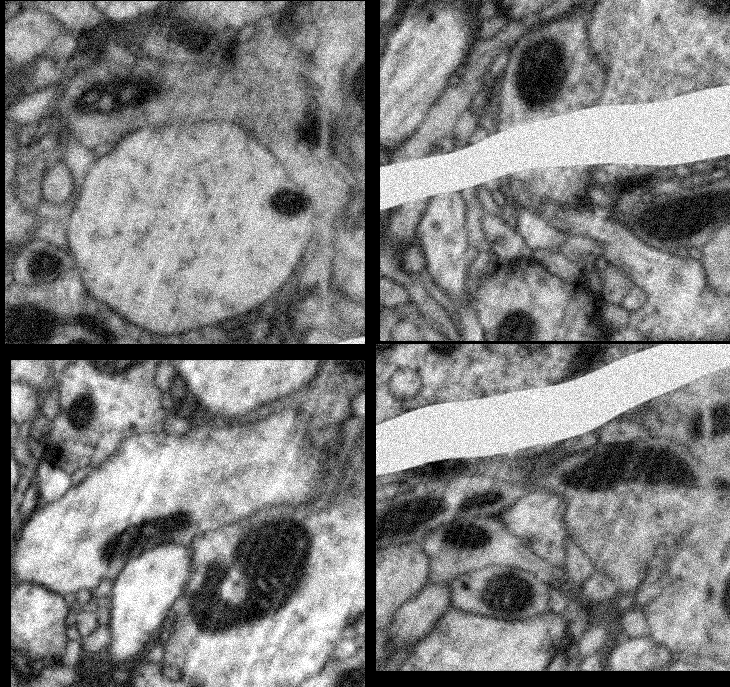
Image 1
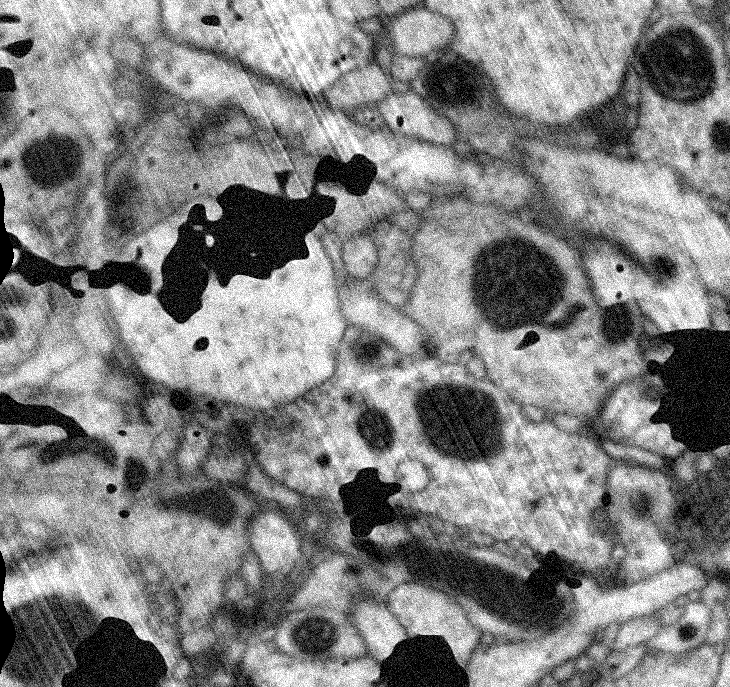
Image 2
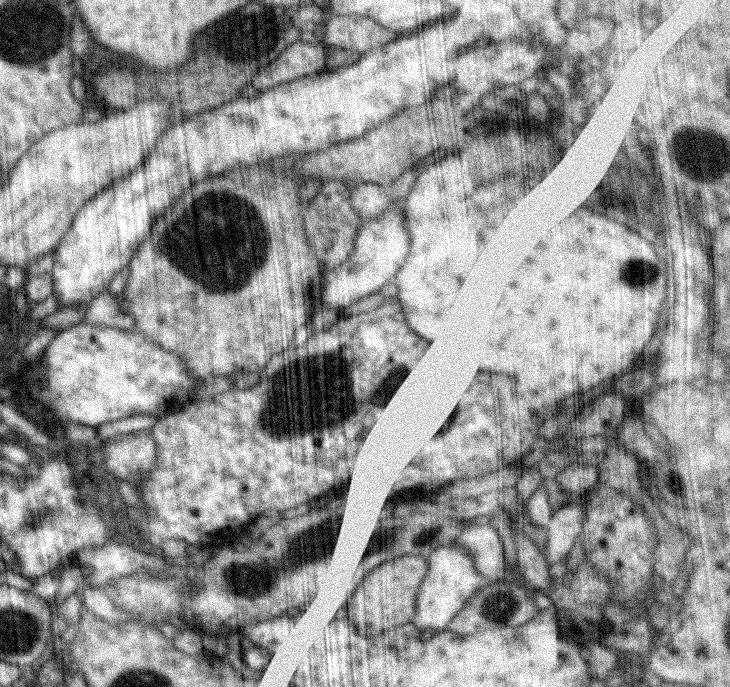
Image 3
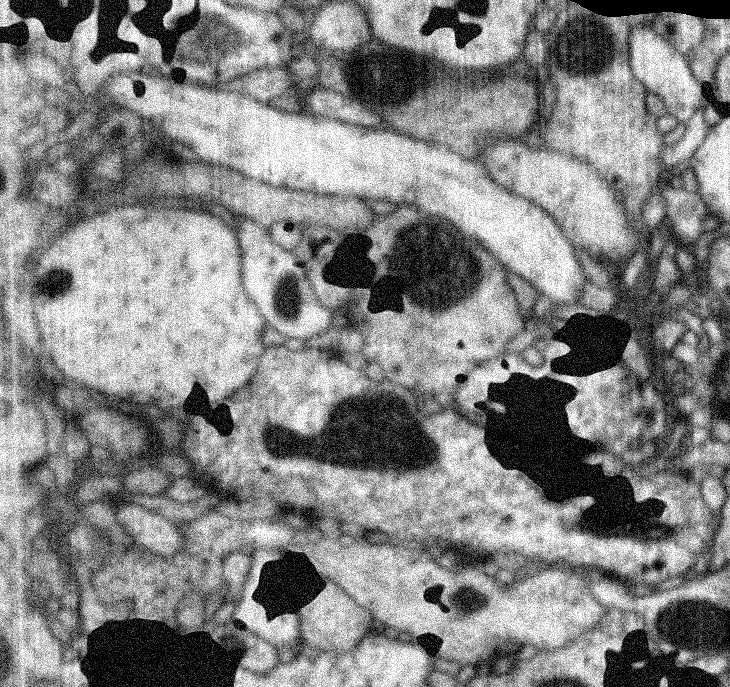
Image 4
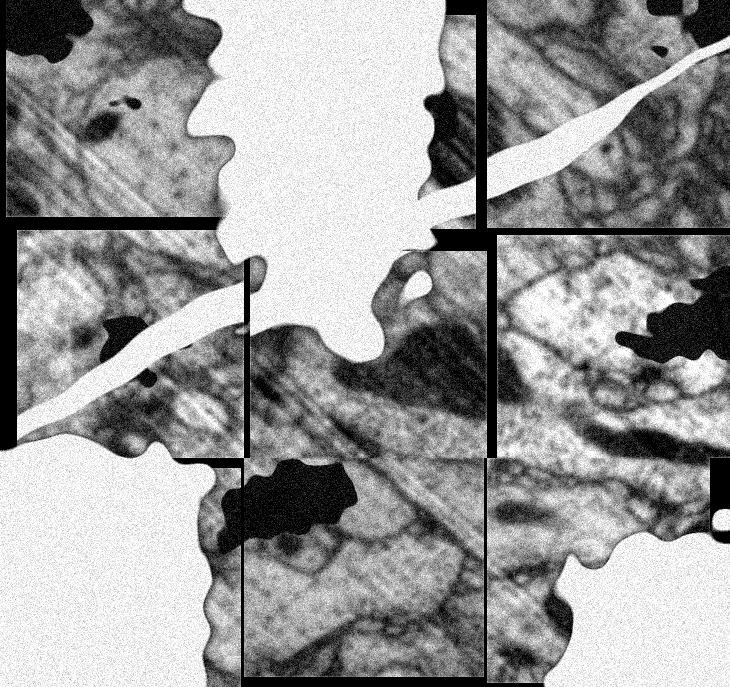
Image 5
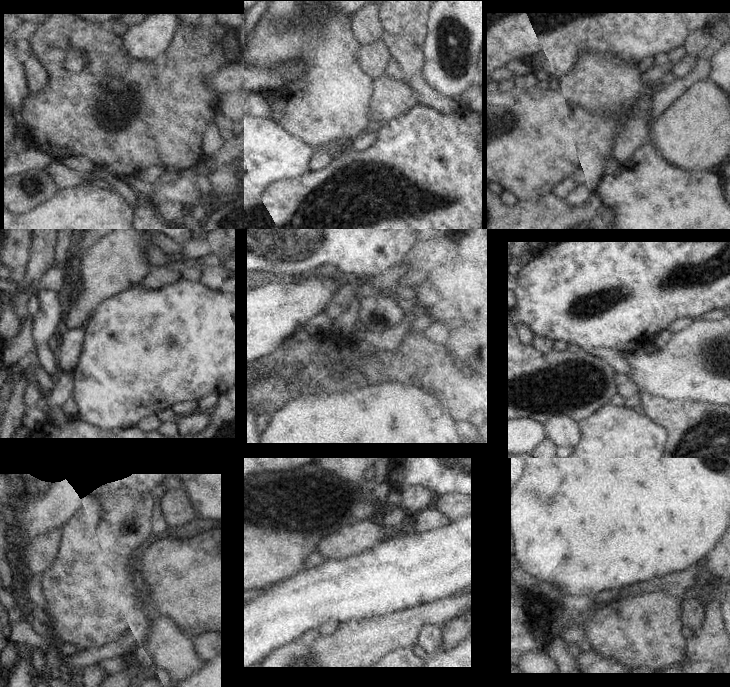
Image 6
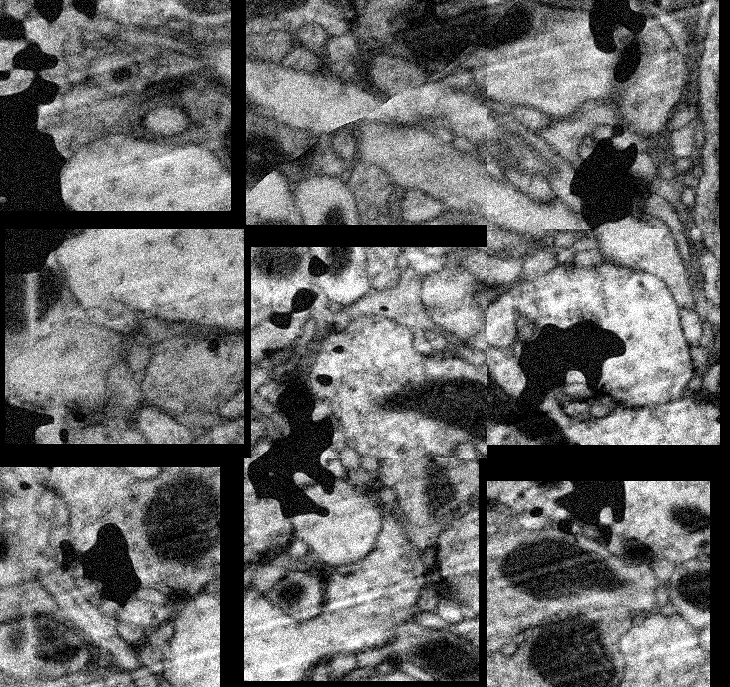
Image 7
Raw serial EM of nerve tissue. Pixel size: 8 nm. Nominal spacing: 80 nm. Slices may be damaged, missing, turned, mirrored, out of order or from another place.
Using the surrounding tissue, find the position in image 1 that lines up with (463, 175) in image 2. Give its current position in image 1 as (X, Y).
(331, 452)

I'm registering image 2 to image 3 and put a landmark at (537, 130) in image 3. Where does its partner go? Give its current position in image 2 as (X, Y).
(190, 154)

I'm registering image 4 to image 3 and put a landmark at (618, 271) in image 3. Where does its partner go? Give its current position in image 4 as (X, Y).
(73, 279)

